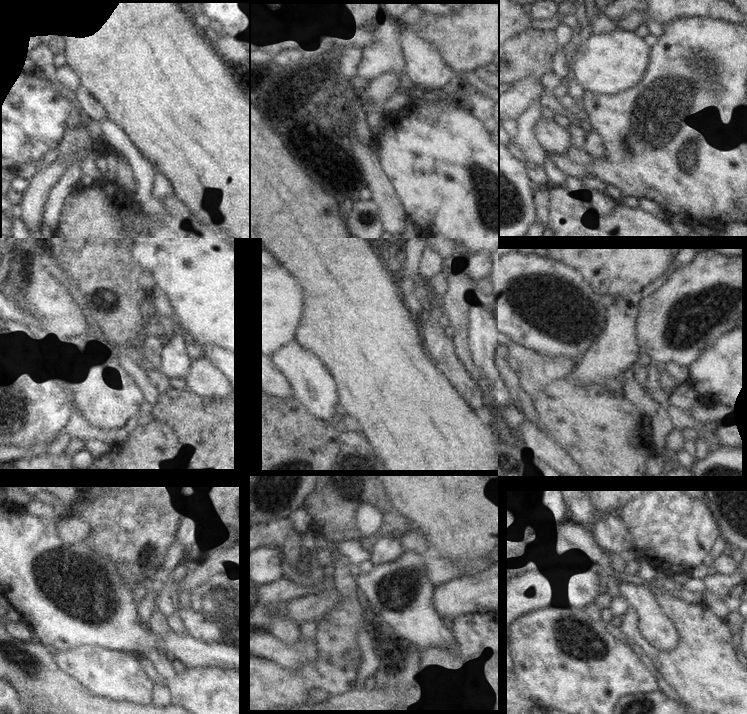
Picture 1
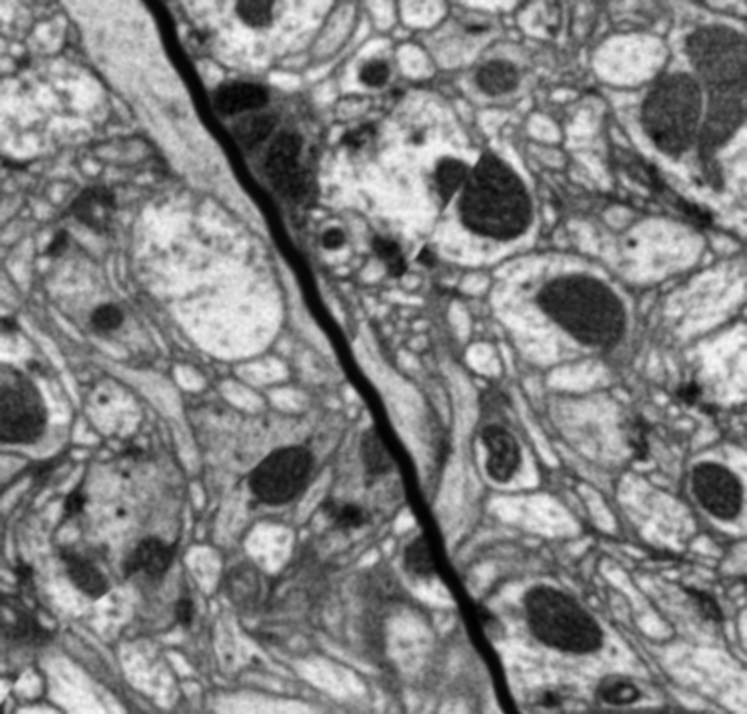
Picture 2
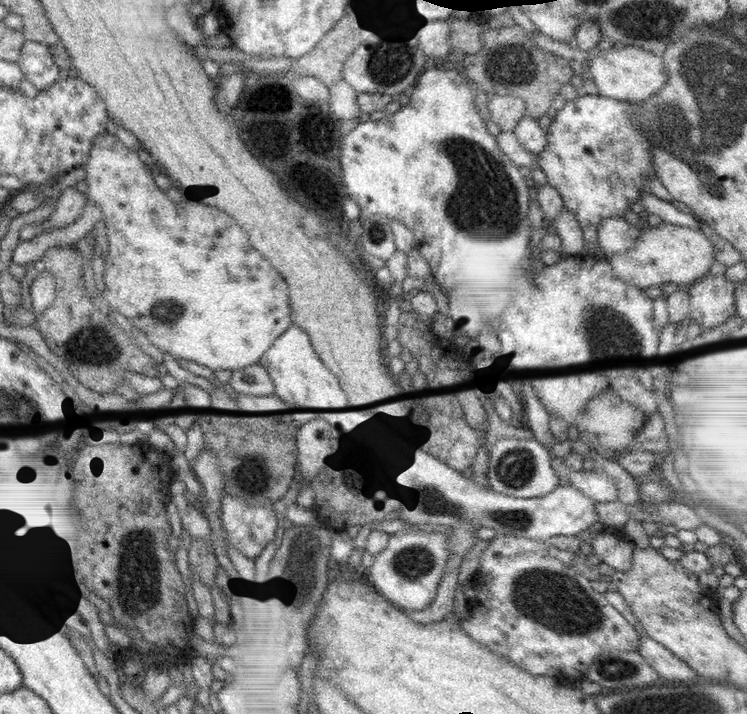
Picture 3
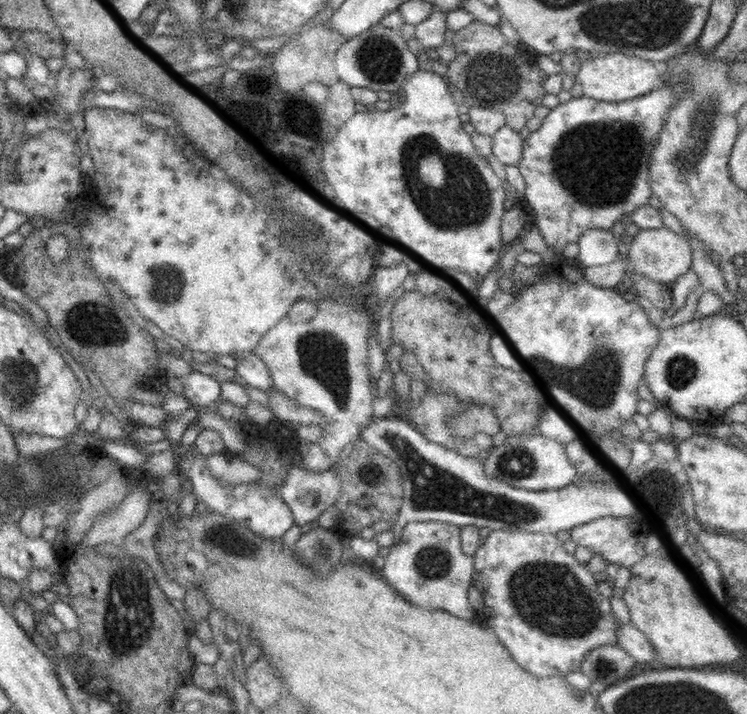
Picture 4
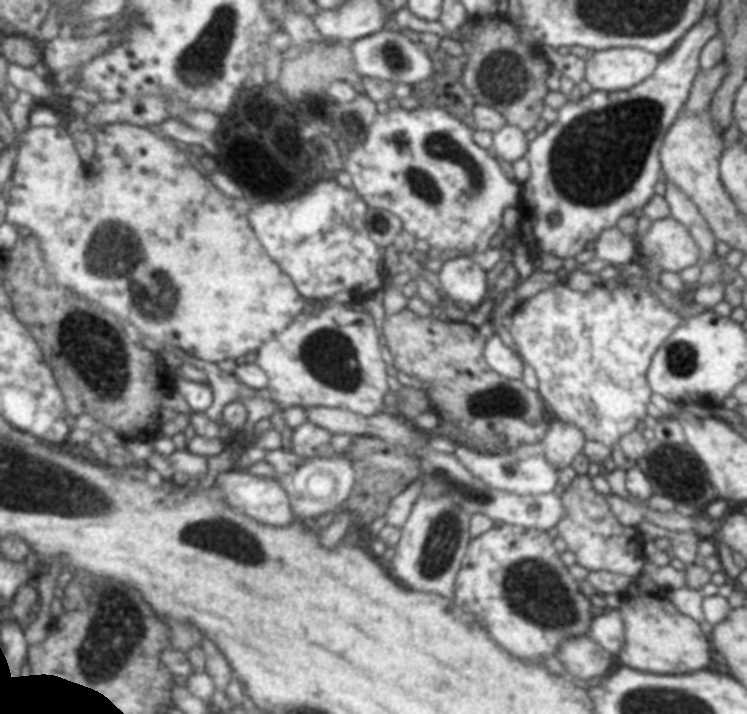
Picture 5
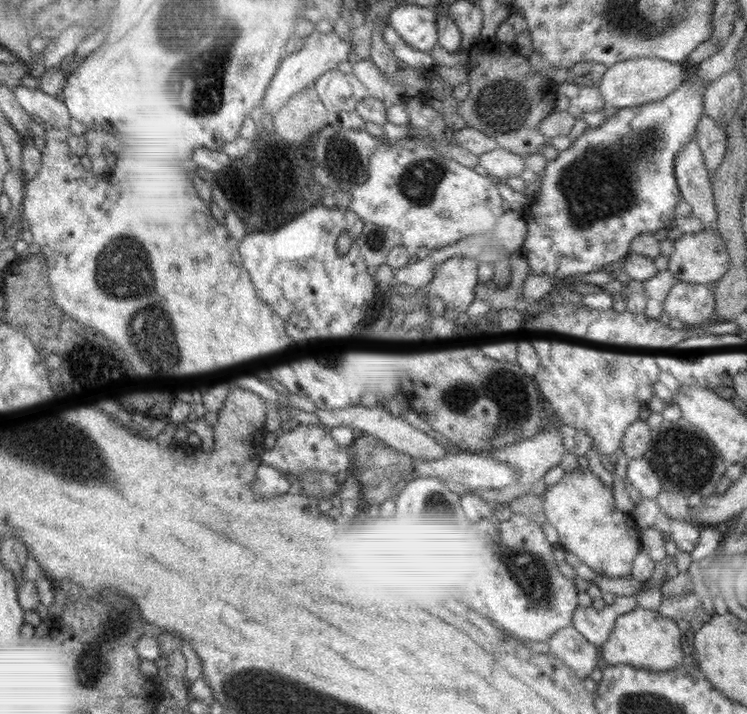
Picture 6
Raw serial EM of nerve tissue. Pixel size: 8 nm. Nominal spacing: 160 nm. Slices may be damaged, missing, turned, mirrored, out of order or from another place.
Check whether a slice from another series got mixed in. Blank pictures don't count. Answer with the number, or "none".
none

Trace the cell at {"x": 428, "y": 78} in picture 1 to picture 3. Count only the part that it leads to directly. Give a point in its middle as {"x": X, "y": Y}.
{"x": 434, "y": 36}

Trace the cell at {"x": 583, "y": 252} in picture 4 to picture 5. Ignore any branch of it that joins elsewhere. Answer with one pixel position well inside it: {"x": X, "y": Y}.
{"x": 610, "y": 245}

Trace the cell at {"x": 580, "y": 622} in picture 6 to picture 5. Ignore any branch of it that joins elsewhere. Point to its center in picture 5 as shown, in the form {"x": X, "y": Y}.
{"x": 606, "y": 630}

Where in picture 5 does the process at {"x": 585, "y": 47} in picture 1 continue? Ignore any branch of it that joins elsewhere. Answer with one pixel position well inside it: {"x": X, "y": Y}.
{"x": 612, "y": 69}

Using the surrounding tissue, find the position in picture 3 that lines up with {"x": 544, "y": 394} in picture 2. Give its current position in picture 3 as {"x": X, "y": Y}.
{"x": 555, "y": 387}

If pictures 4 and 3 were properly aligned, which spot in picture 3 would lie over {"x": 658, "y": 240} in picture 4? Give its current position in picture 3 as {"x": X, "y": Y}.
{"x": 686, "y": 238}

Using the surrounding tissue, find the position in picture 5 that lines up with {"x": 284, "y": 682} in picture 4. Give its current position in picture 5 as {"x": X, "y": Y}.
{"x": 286, "y": 691}

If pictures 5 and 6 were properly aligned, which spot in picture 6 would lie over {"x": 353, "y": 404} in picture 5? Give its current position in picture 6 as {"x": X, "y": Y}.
{"x": 344, "y": 400}

